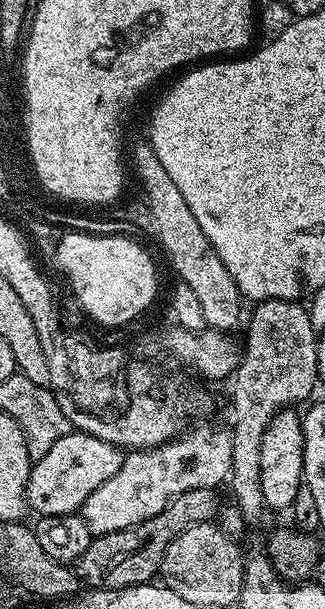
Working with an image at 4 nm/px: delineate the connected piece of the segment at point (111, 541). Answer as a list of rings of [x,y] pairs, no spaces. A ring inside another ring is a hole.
[[[213,487],[182,492],[182,496],[168,503],[166,508],[162,508],[162,512],[158,512],[158,516],[150,516],[150,520],[142,520],[142,524],[131,526],[122,532],[93,537],[90,548],[86,548],[86,552],[82,552],[82,556],[74,563],[77,579],[93,590],[117,590],[153,581],[159,575],[162,556],[166,548],[170,548],[172,541],[186,532],[186,528],[212,522],[217,517],[222,502],[216,499],[216,493]]]

